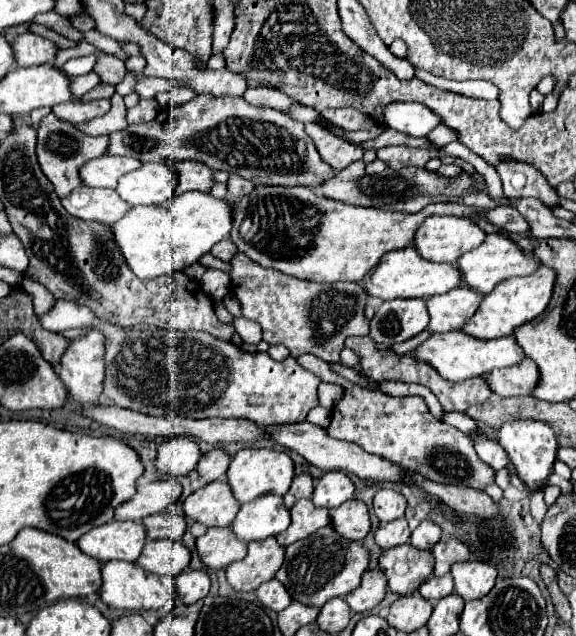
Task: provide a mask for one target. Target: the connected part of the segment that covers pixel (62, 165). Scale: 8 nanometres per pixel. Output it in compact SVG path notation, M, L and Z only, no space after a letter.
M53 113L43 117L41 127L37 131L37 161L39 161L39 167L45 173L45 177L53 183L59 197L69 195L75 187L81 185L79 167L95 157L105 155L105 149L107 149L105 135L103 137L89 137L89 135L81 133L79 129L75 129L73 125L69 125L67 121L53 117Z

